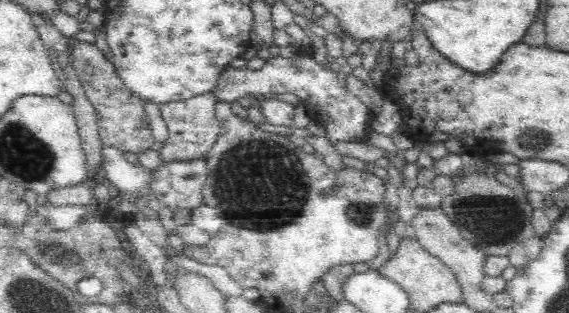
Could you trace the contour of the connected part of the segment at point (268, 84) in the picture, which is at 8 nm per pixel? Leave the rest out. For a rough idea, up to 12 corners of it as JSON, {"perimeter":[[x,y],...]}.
{"perimeter":[[314,56],[228,66],[211,93],[232,104],[299,96],[330,142],[360,142],[373,114],[344,72]]}

